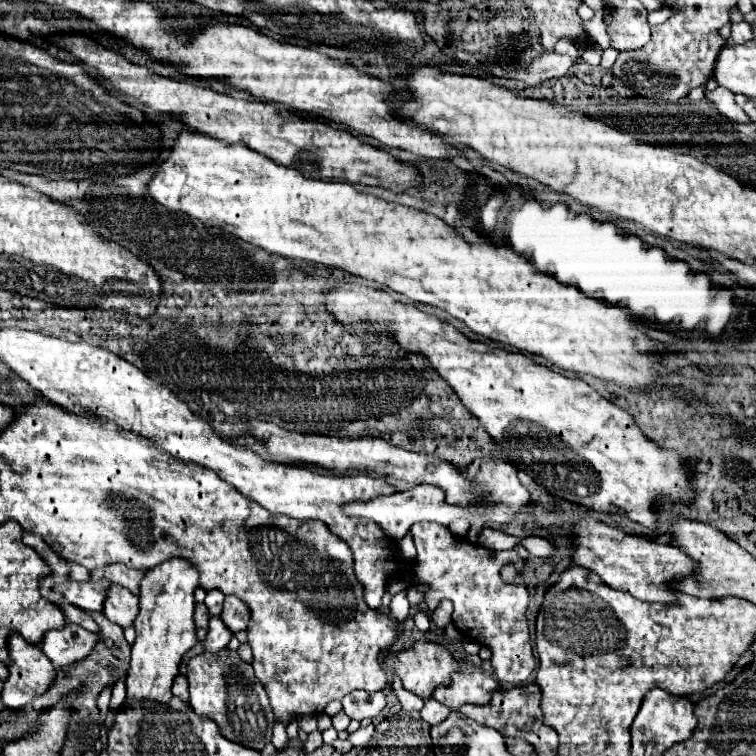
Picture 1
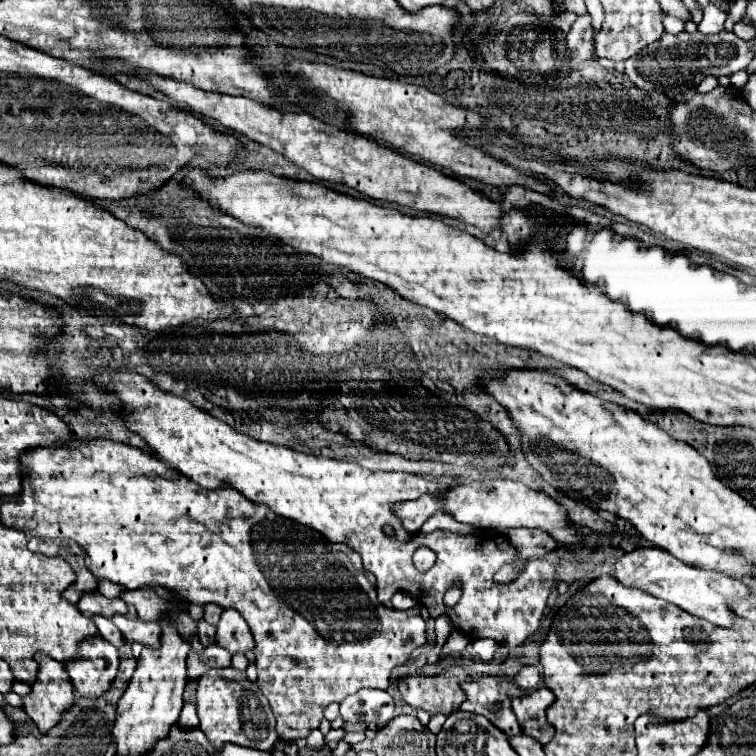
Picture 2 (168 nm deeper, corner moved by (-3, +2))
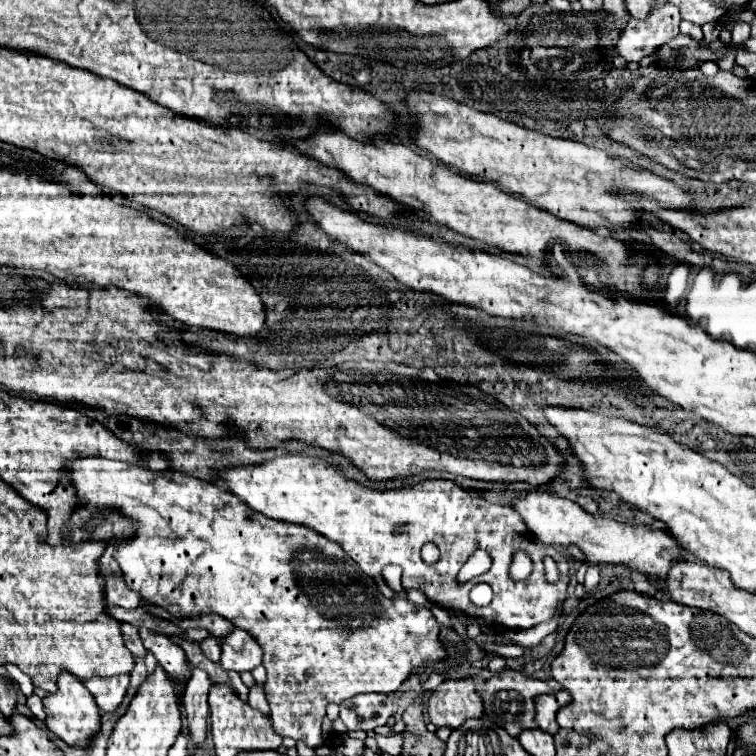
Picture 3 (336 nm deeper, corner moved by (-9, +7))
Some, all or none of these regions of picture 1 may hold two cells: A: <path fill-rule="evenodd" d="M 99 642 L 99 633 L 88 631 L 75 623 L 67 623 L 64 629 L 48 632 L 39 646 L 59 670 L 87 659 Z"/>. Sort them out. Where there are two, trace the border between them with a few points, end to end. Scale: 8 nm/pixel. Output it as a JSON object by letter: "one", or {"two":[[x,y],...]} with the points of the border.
{"A":"one"}

